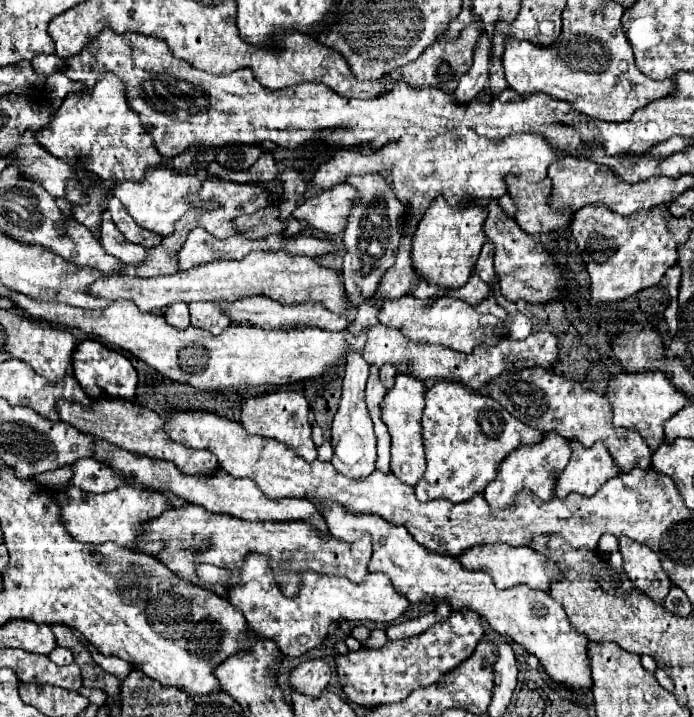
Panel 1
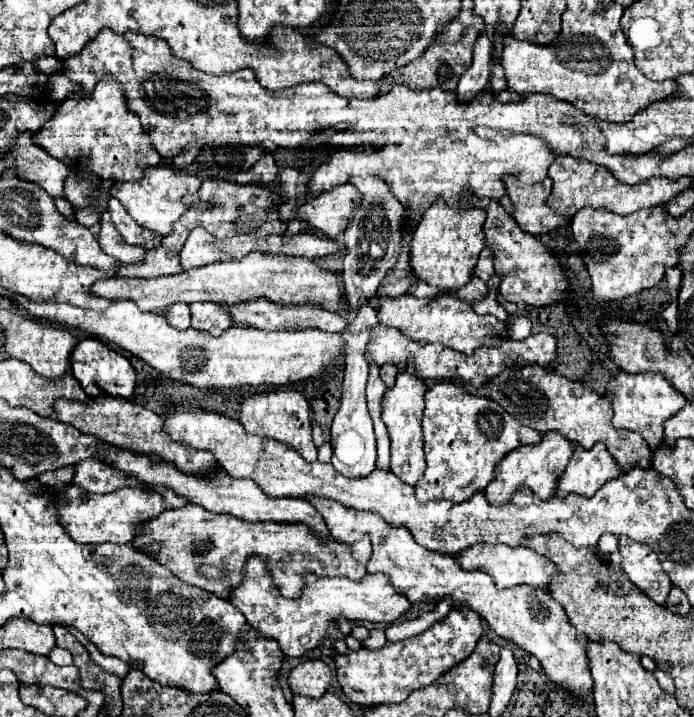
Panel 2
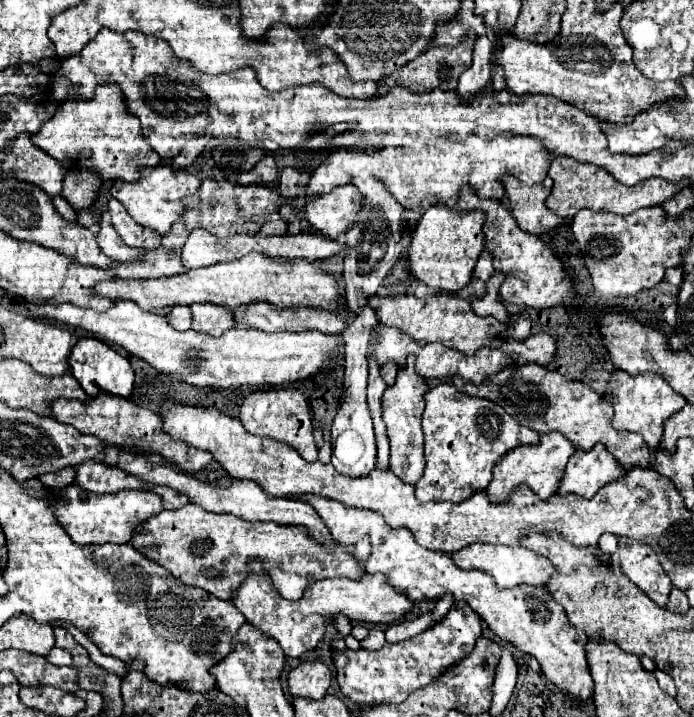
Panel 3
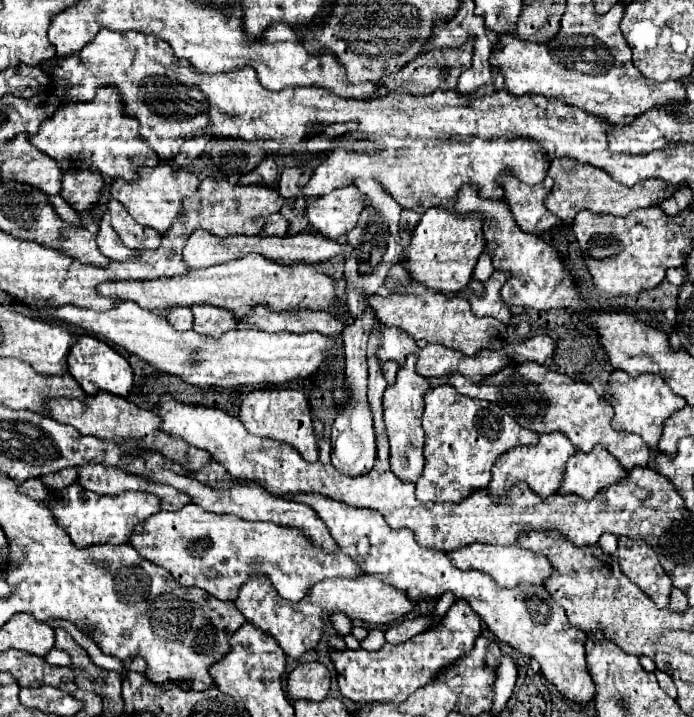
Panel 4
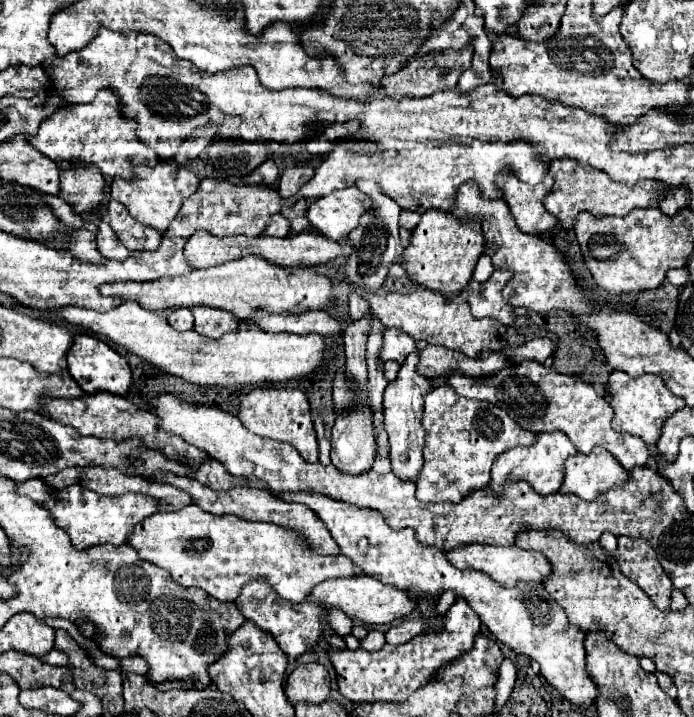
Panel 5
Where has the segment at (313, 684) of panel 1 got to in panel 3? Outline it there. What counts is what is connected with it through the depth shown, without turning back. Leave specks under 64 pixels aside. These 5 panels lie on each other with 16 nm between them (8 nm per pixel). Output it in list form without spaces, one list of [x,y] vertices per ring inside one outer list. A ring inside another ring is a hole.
[[[304,662],[288,674],[288,692],[292,698],[322,700],[330,688],[330,670],[322,662]]]

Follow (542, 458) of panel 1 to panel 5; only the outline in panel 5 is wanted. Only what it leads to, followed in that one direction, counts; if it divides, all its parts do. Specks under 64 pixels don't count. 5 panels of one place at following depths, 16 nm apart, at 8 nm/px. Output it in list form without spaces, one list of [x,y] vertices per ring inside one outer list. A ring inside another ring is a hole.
[[[544,432],[538,434],[536,444],[528,448],[510,448],[506,450],[500,458],[496,458],[492,466],[492,482],[490,486],[494,492],[502,490],[502,484],[512,482],[512,480],[526,480],[538,494],[548,496],[556,490],[560,490],[562,484],[562,472],[564,472],[564,460],[576,452],[576,446],[570,442],[570,438],[564,432]]]

